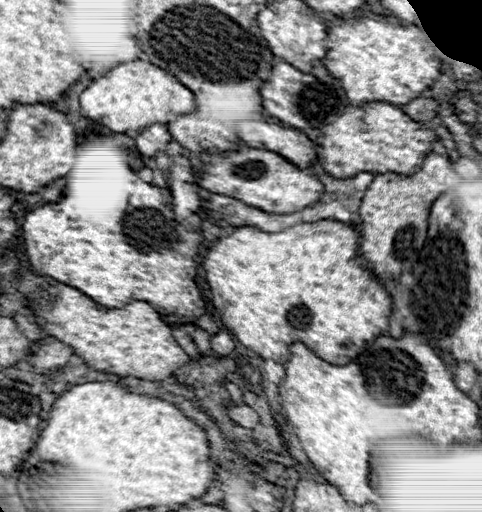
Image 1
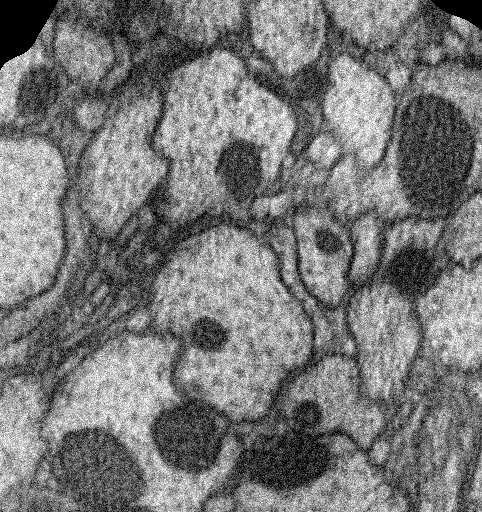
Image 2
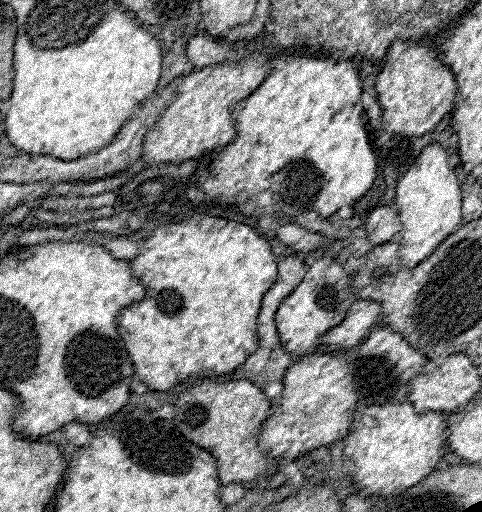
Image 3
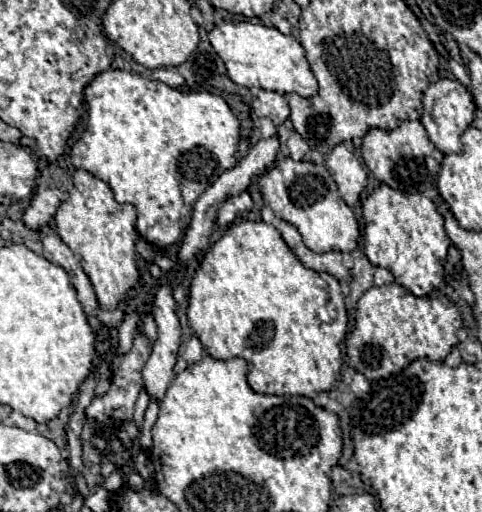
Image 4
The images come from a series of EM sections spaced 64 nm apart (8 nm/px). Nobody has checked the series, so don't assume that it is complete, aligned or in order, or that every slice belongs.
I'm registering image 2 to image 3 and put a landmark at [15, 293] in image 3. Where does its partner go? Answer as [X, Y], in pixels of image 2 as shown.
[81, 423]

